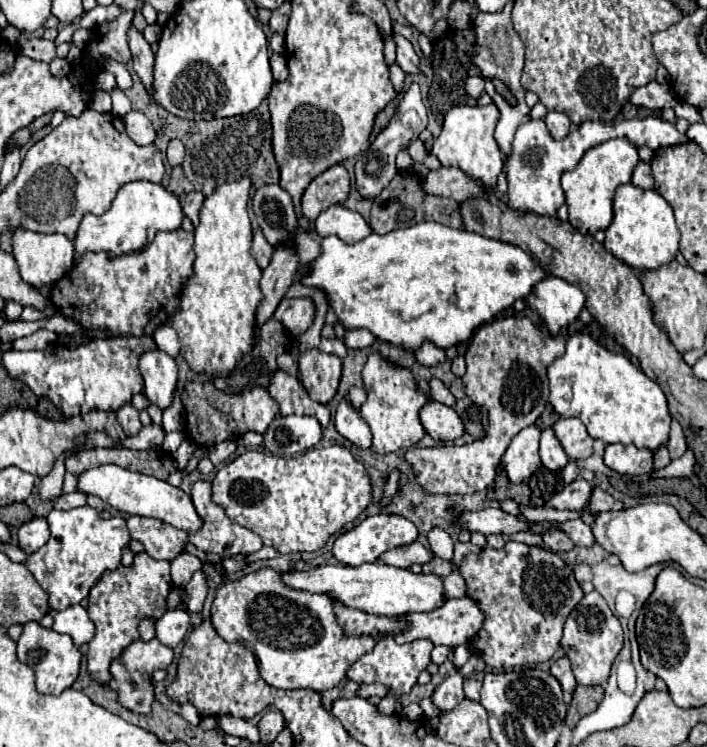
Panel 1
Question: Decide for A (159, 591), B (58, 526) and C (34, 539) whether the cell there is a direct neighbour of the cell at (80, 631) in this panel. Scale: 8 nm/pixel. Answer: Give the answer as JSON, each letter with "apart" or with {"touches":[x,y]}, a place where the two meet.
{"A":{"touches":[93,624]},"B":{"touches":[65,608]},"C":"apart"}

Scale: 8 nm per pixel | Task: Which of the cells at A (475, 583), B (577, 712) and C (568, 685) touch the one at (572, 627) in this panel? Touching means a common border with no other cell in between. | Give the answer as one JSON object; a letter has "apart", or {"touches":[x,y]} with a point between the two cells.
{"A":{"touches":[567,617]},"B":{"touches":[589,686]},"C":{"touches":[571,669]}}

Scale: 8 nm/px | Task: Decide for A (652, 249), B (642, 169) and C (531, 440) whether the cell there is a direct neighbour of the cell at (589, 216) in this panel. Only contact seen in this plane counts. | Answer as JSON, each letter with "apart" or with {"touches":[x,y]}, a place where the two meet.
{"A":{"touches":[612,204]},"B":{"touches":[633,170]},"C":"apart"}

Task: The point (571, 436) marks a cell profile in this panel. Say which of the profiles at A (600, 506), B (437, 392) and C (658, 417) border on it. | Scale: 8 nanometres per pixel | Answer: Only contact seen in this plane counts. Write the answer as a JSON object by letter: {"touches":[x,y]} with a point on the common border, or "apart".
{"A":"apart","B":"apart","C":{"touches":[581,422]}}

